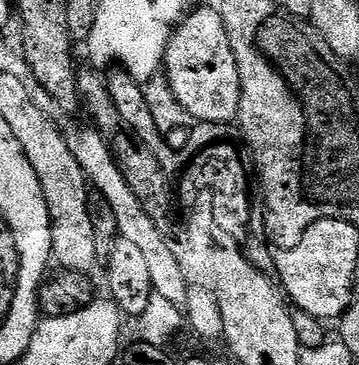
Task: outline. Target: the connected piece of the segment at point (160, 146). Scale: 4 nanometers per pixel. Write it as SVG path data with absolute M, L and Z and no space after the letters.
M121 69L113 70L112 75L109 74L107 78L108 90L111 98L114 99L114 105L118 108L119 114L122 115L125 126L133 131L136 139L151 151L158 159L158 163L163 167L165 173L175 175L176 172L183 172L188 162L192 157L197 156L201 147L207 147L211 144L231 140L234 135L234 129L231 124L210 124L208 122L197 122L192 129L189 130L184 149L178 151L174 149L167 141L169 141L165 134L158 131L155 126L154 115L150 112L150 107L146 104L146 97L143 86L126 71Z

